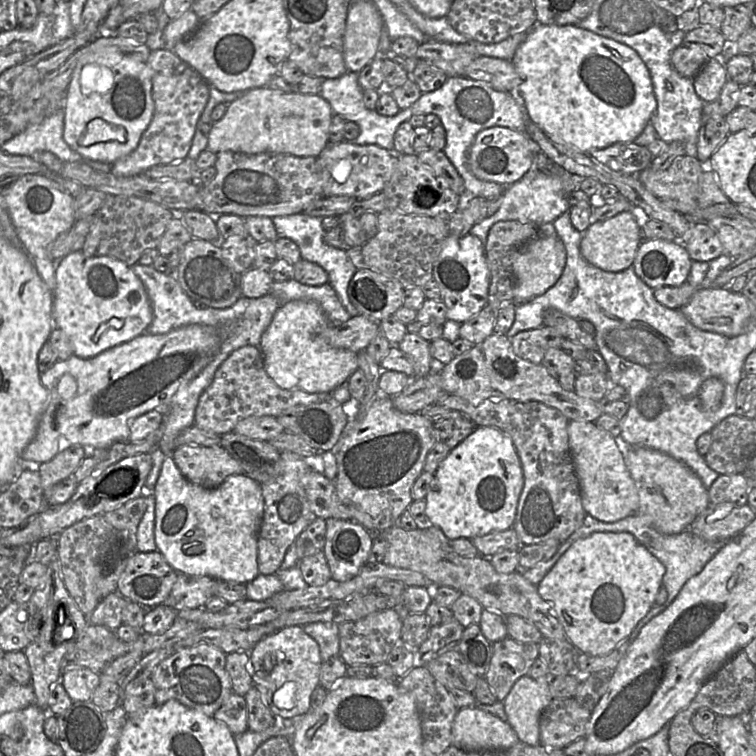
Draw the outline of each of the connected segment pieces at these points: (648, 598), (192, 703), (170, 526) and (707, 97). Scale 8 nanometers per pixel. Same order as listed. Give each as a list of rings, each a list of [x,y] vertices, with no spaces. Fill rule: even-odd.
[[[595,532],[575,541],[537,585],[541,598],[551,604],[566,636],[578,653],[604,656],[626,640],[654,607],[665,566],[629,532]]]
[[[201,644],[175,651],[157,665],[150,677],[155,687],[155,704],[162,705],[170,699],[175,699],[207,716],[213,716],[232,693],[230,677],[225,666],[226,654],[212,645]]]
[[[167,456],[162,464],[162,468],[154,489],[156,517],[155,517],[155,542],[157,551],[160,551],[167,562],[179,573],[190,576],[209,576],[217,580],[226,582],[236,582],[247,584],[255,579],[259,574],[258,567],[258,537],[264,516],[264,497],[261,484],[245,474],[234,474],[215,488],[204,488],[190,482],[179,470],[172,456]]]
[[[721,58],[708,59],[693,78],[695,92],[704,103],[716,100],[728,80],[726,67]]]

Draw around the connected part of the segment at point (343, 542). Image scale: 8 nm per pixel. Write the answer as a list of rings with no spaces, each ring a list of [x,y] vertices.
[[[326,520],[325,554],[331,579],[348,581],[367,564],[374,543],[374,534],[349,520]]]

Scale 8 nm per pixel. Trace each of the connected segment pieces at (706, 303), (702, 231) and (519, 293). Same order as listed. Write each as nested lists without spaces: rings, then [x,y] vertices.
[[[699,287],[680,311],[698,329],[727,337],[743,334],[747,324],[755,318],[754,306],[742,293],[733,292],[730,288]]]
[[[692,222],[689,230],[678,240],[692,261],[711,262],[724,254],[718,235],[706,222]]]
[[[557,235],[539,236],[525,244],[517,253],[513,263],[515,285],[513,302],[521,304],[542,295],[561,277],[566,263],[566,249]]]

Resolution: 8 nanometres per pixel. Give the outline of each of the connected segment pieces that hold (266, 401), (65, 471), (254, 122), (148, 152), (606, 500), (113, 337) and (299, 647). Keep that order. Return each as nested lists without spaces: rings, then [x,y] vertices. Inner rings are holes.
[[[243,346],[233,351],[217,369],[210,386],[201,394],[195,424],[219,435],[231,432],[238,422],[251,416],[278,417],[289,408],[331,399],[330,393],[308,393],[299,389],[282,389],[267,375],[259,347]]]
[[[72,445],[69,448],[58,453],[53,459],[48,462],[41,463],[39,473],[41,477],[41,483],[45,493],[46,501],[46,489],[50,489],[56,483],[74,475],[74,472],[79,467],[81,462],[85,459],[86,453],[82,445]]]
[[[268,86],[255,88],[229,103],[224,116],[212,123],[207,149],[215,154],[233,151],[317,157],[330,142],[333,115],[331,105],[319,94],[284,92]]]
[[[170,48],[153,50],[146,62],[151,70],[154,114],[137,148],[111,166],[116,176],[143,175],[157,165],[179,162],[188,157],[199,119],[209,99],[208,82]]]
[[[570,420],[567,427],[575,474],[586,514],[602,522],[616,522],[637,512],[636,486],[615,438],[595,422]]]
[[[82,251],[70,252],[56,263],[56,287],[53,291],[52,317],[56,328],[61,329],[70,339],[74,355],[80,358],[92,358],[118,344],[133,339],[146,332],[153,319],[152,307],[147,292],[141,280],[124,262],[110,256],[86,256]]]
[[[288,626],[262,638],[249,652],[249,659],[253,683],[261,689],[266,705],[275,716],[289,719],[309,711],[311,695],[320,685],[322,659],[318,643],[303,630],[302,626]],[[265,655],[271,655],[273,658],[274,667],[271,671],[267,671],[264,667]]]

